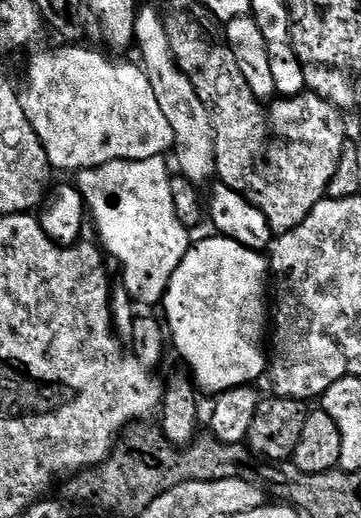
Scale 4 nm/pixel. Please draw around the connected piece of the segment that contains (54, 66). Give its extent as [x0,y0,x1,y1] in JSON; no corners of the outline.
[21,46,174,174]

